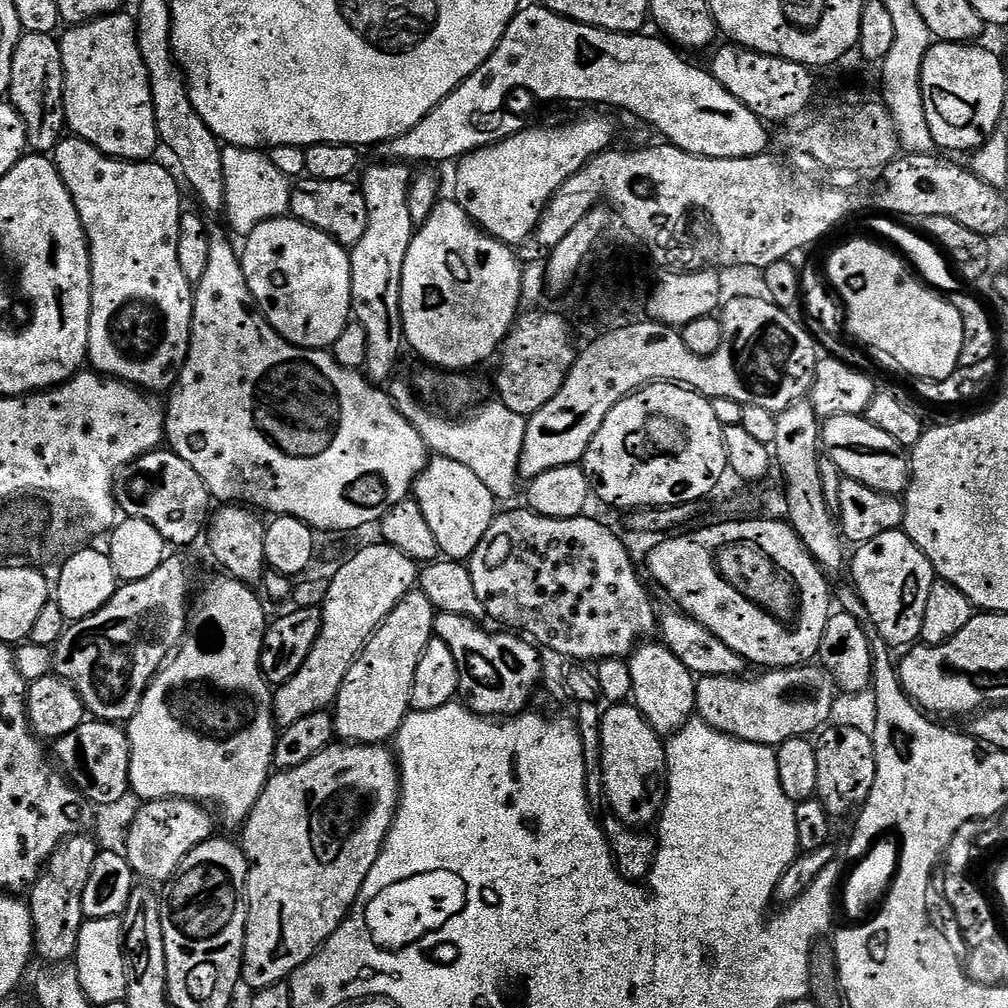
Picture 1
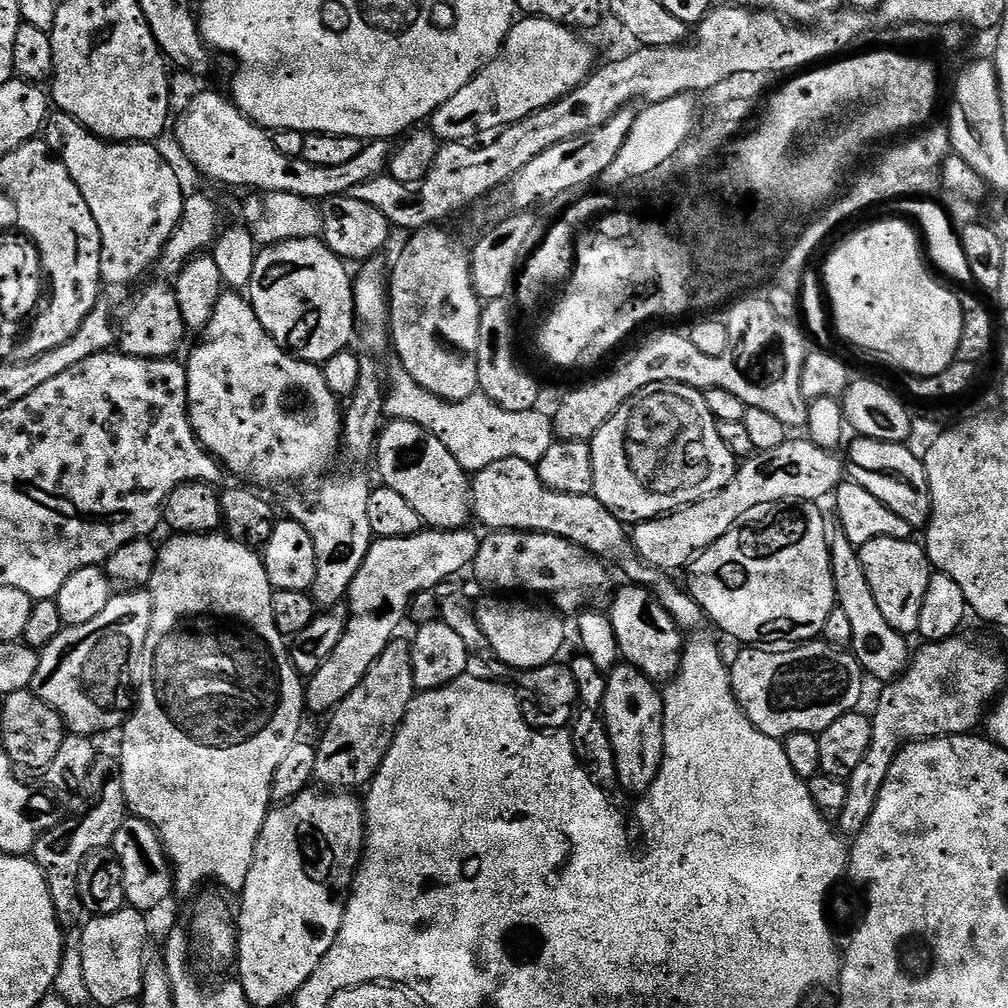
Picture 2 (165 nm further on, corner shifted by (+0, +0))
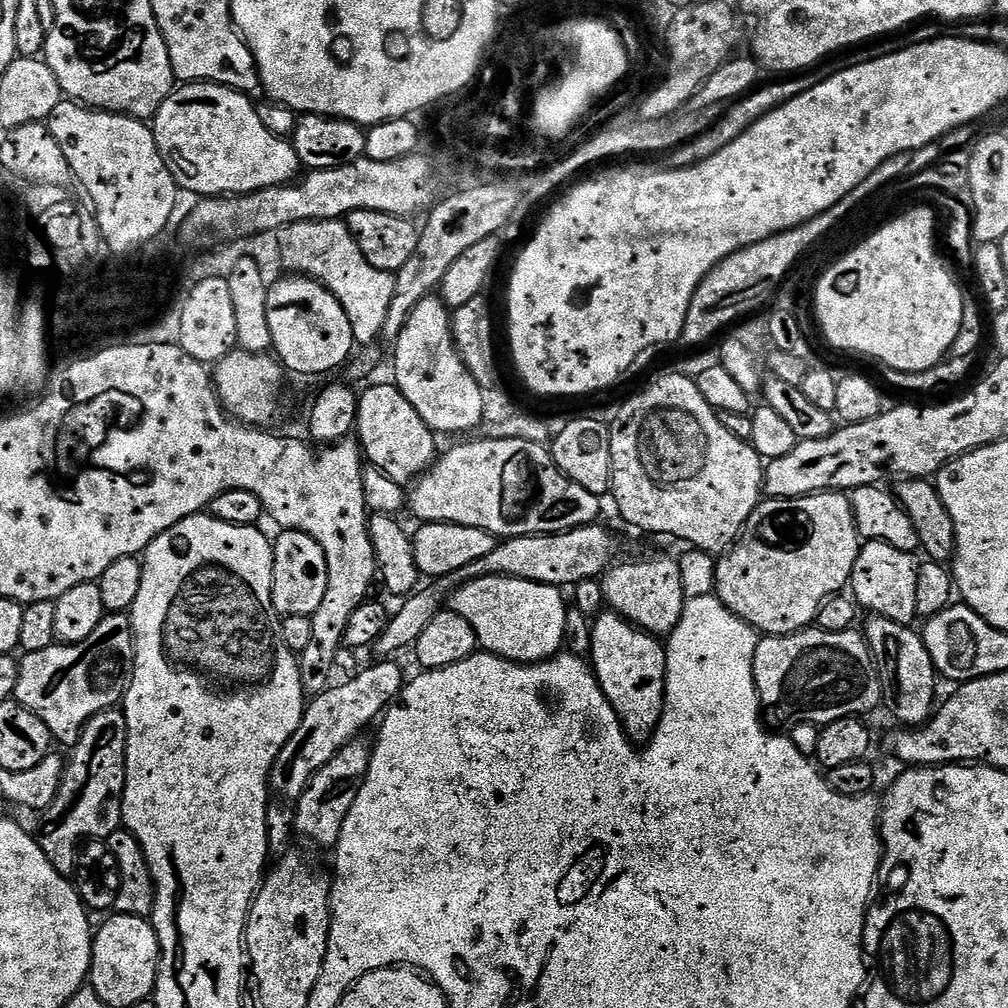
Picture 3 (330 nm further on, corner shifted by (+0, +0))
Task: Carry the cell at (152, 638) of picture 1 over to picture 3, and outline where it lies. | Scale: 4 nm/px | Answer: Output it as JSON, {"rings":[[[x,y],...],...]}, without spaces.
{"rings":[[[124,614],[105,615],[104,621],[86,638],[77,644],[51,644],[41,652],[29,652],[20,660],[20,677],[14,699],[26,710],[38,714],[42,722],[50,730],[53,741],[57,745],[74,746],[80,741],[84,727],[91,722],[99,712],[115,708],[123,701],[124,695],[132,681],[132,671],[136,661],[136,635],[132,632],[132,622]]]}

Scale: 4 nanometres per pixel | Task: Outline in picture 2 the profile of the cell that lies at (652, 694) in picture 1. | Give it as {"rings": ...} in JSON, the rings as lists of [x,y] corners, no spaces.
{"rings":[[[644,586],[627,587],[622,589],[617,596],[615,593],[610,600],[610,617],[623,663],[633,664],[637,670],[646,674],[646,678],[657,682],[667,682],[680,669],[686,647],[685,633],[680,631],[679,626],[674,622],[674,618],[666,610],[666,606],[662,606],[660,599],[651,590]]]}

